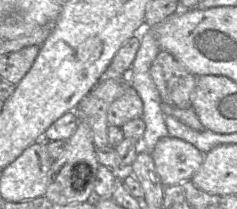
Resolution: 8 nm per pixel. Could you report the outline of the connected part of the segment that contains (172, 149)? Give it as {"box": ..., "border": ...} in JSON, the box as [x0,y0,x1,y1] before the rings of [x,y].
{"box":[150,135,204,187],"border":[[[169,135],[160,138],[150,153],[164,187],[190,180],[204,155],[189,142]]]}

